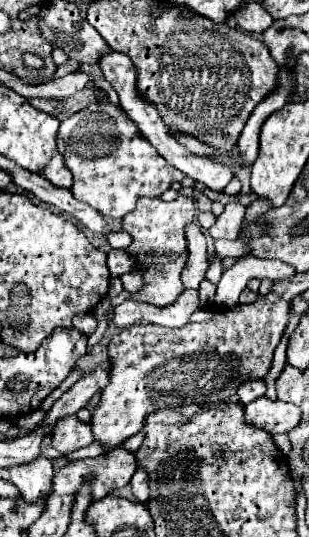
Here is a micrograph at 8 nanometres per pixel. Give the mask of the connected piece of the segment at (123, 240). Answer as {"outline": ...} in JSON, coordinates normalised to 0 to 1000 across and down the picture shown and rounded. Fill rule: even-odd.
{"outline":[[[375,430],[375,434],[356,434],[356,438],[343,438],[343,445],[350,445],[350,453],[356,453],[356,460],[362,464],[408,464],[414,456],[421,456],[421,438],[414,434],[401,434],[401,430]]]}

